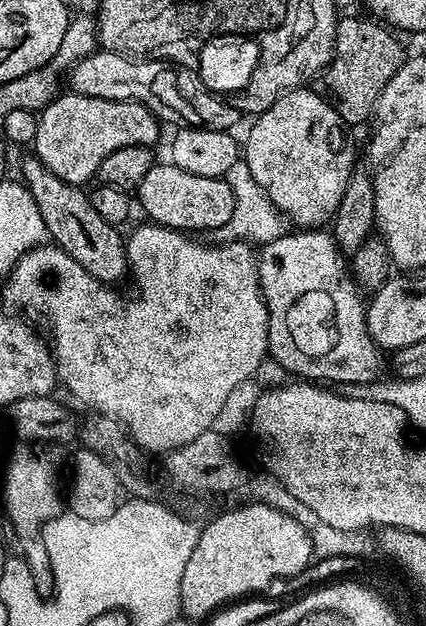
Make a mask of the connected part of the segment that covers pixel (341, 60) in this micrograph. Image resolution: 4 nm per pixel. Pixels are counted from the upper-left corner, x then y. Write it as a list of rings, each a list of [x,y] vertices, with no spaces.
[[[346,16],[339,20],[334,40],[334,57],[320,77],[320,81],[326,84],[326,100],[350,127],[371,120],[384,87],[388,87],[392,75],[396,75],[396,71],[400,71],[402,64],[408,60],[408,53],[402,50],[401,43],[393,37],[395,34],[385,24],[369,20],[361,21],[358,17]]]

